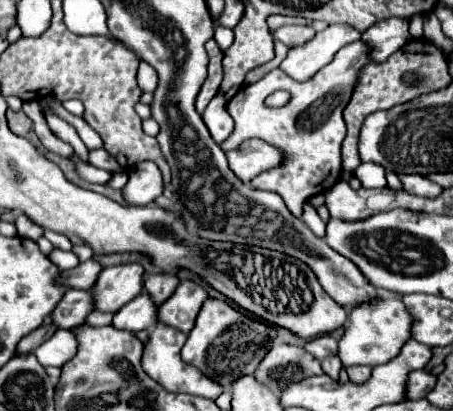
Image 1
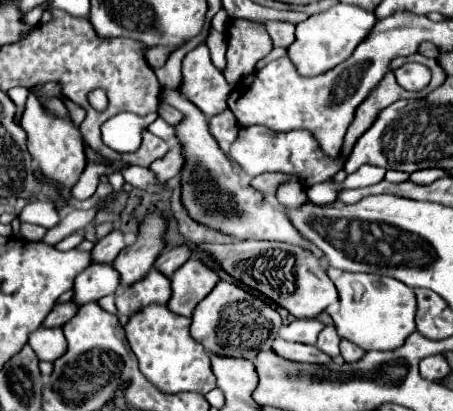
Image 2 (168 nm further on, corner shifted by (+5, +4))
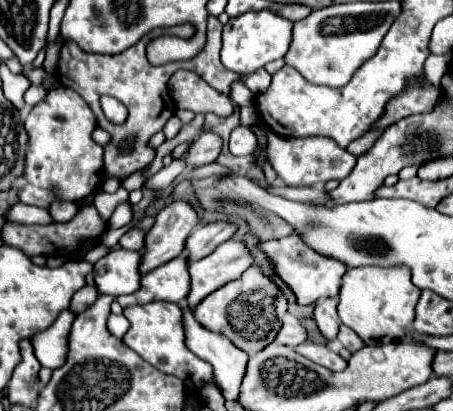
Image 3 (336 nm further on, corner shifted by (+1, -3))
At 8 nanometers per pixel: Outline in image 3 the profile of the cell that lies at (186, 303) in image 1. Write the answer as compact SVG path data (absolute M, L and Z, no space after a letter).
M228 240L220 244L212 254L202 260L190 264L190 294L186 296L188 308L196 308L204 296L216 292L230 280L236 280L248 266L252 264L252 256L246 246L236 240Z

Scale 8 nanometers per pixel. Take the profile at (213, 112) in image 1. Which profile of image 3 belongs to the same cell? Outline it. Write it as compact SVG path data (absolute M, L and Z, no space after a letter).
M238 126L232 130L230 134L230 152L234 156L248 156L258 144L258 138L254 136L254 132L248 128L248 126Z

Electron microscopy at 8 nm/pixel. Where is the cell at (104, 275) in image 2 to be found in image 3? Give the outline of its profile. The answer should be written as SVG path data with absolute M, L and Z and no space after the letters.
M114 250L94 264L94 284L100 294L122 296L140 288L140 252Z

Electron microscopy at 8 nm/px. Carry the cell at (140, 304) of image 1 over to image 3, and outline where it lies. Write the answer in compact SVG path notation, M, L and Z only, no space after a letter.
M178 256L156 270L148 272L140 280L140 290L128 296L120 296L118 304L122 308L128 308L132 304L148 304L154 300L166 300L166 302L182 302L188 296L190 290L190 276L186 258Z

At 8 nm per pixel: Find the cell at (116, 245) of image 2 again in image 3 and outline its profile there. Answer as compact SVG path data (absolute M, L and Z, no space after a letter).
M128 230L122 238L120 238L120 246L124 250L142 250L144 248L144 234L140 230Z

